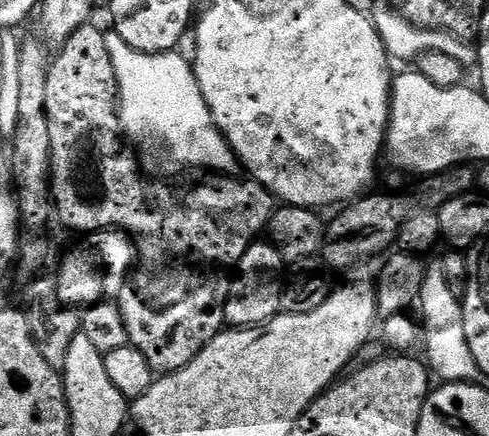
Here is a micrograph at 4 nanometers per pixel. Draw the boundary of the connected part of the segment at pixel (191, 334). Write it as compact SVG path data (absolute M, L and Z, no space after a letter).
M94 24L77 28L58 50L59 55L50 59L49 80L45 84L45 112L51 145L49 190L53 195L54 213L71 230L117 230L133 239L138 254L137 269L117 302L130 345L143 353L152 371L180 370L215 339L225 322L221 294L219 298L211 283L211 273L215 266L238 267L241 256L245 256L252 242L266 231L277 209L277 199L254 180L211 178L204 186L195 186L192 190L174 190L163 182L143 178L139 162L119 125L118 86L109 48L105 48L104 31Z

